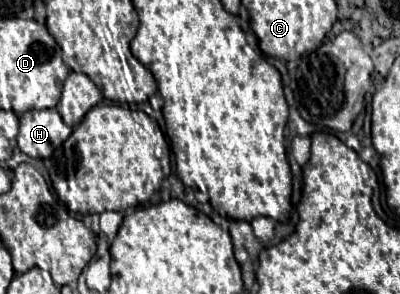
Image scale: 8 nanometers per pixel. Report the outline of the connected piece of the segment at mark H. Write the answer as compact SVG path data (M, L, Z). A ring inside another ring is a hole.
M29 110L19 116L19 150L31 158L49 158L71 134L57 110Z

